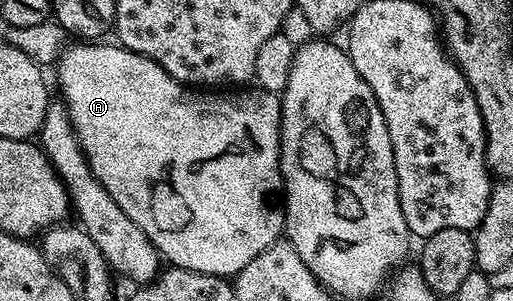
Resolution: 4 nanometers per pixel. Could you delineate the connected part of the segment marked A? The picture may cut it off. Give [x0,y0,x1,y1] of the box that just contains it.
[56,42,284,278]

